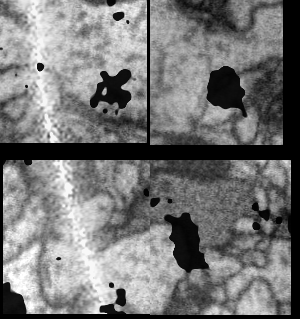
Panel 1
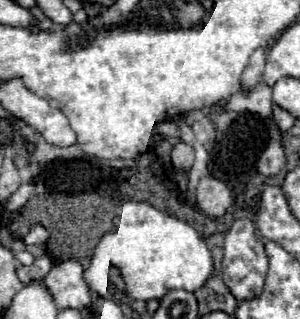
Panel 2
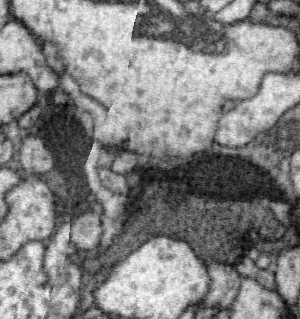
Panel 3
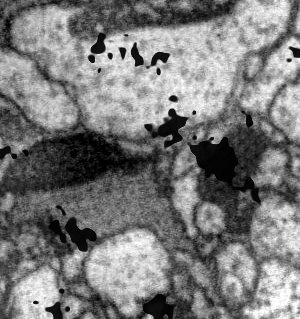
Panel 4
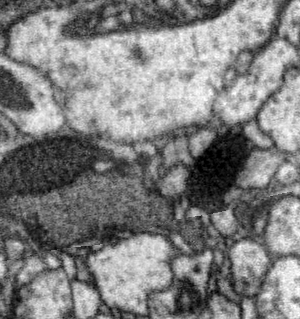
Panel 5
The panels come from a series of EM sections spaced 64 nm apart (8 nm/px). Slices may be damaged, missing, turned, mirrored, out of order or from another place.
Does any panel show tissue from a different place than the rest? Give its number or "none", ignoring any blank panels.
none

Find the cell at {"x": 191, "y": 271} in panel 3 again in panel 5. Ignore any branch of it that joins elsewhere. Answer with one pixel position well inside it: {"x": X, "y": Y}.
{"x": 124, "y": 274}

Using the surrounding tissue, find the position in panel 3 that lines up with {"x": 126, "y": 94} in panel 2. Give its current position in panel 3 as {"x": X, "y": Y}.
{"x": 163, "y": 95}

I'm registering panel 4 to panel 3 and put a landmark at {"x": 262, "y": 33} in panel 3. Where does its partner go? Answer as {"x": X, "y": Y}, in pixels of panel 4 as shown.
{"x": 33, "y": 17}

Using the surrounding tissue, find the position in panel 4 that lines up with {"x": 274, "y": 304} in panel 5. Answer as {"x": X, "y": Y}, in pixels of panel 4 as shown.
{"x": 261, "y": 307}

